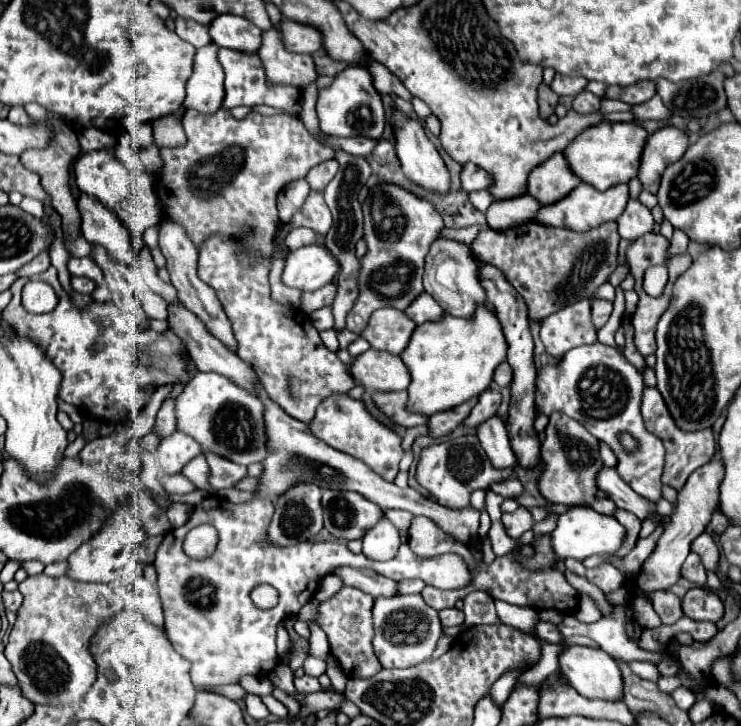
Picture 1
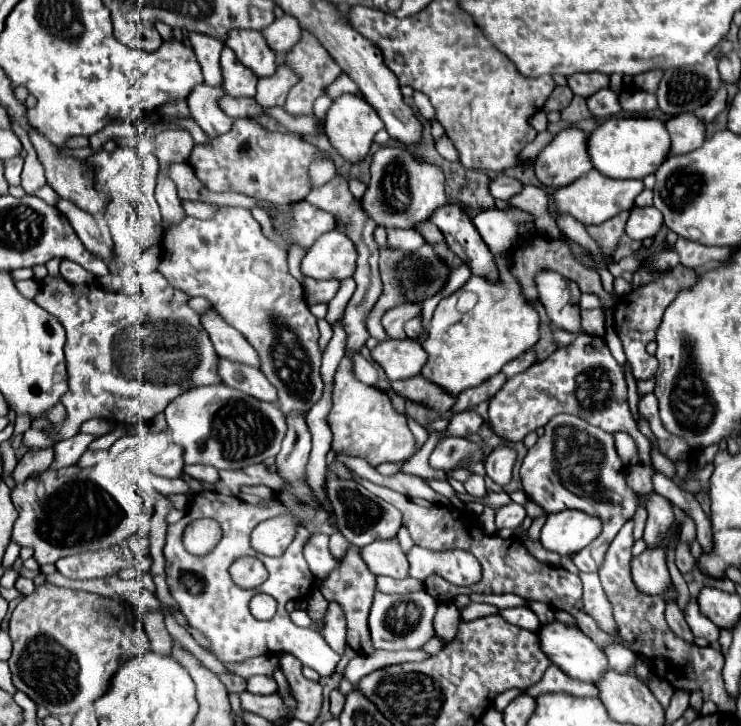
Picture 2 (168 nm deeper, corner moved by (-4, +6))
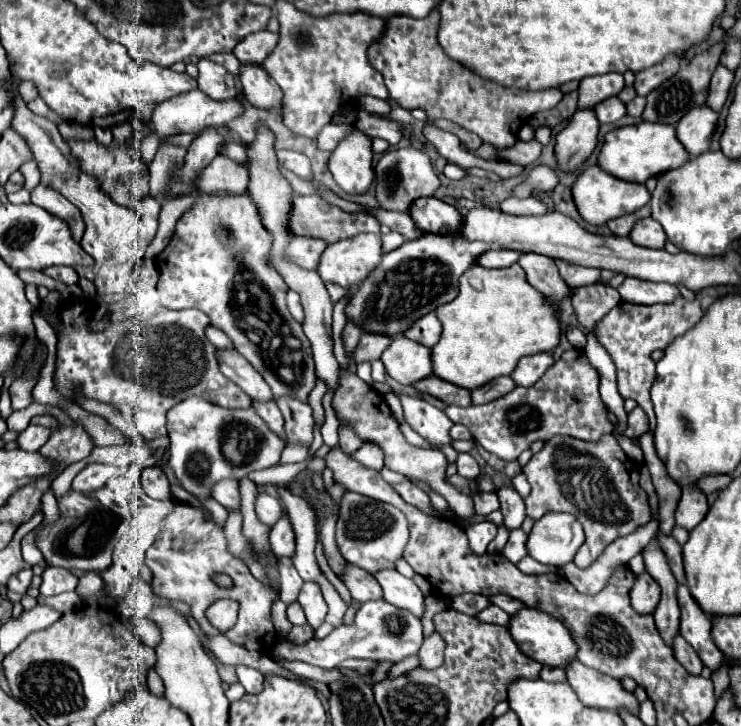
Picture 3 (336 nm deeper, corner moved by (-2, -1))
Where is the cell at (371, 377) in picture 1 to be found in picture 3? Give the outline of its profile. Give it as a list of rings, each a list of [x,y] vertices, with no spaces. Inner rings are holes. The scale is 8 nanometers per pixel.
[[[398,336],[384,350],[382,362],[390,378],[400,384],[414,384],[432,376],[432,358],[430,348],[406,338]]]

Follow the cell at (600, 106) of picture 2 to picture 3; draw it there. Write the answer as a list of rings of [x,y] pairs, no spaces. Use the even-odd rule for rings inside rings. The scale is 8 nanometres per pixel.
[[[612,96],[608,100],[602,100],[600,104],[596,104],[596,116],[602,124],[606,122],[616,122],[626,114],[626,106],[622,104],[622,100],[618,96]]]

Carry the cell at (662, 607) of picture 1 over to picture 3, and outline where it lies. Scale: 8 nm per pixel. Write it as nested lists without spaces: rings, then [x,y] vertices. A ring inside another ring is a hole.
[[[678,636],[676,640],[674,640],[674,656],[676,656],[676,660],[684,666],[684,668],[688,668],[688,672],[690,674],[700,674],[702,672],[702,662],[700,662],[700,658],[696,656],[696,652],[692,650],[692,646],[682,638],[682,636]]]

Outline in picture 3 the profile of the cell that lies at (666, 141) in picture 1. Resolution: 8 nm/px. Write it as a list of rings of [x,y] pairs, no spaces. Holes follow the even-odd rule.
[[[706,104],[692,108],[692,112],[688,112],[684,120],[680,120],[680,124],[676,126],[676,134],[692,156],[708,152],[716,128],[716,120],[718,120],[718,112],[714,112]]]

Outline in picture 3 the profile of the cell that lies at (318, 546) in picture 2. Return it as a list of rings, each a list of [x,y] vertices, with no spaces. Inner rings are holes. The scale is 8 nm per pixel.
[[[282,514],[272,526],[270,526],[270,544],[274,554],[280,556],[288,556],[292,558],[294,552],[294,532],[288,524],[288,516]]]

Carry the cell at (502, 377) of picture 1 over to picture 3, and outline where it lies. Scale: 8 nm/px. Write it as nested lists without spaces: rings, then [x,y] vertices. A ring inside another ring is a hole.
[[[540,352],[532,356],[524,356],[520,364],[516,366],[516,372],[512,372],[512,378],[516,378],[518,386],[530,386],[540,380],[540,376],[554,364],[552,352]]]

